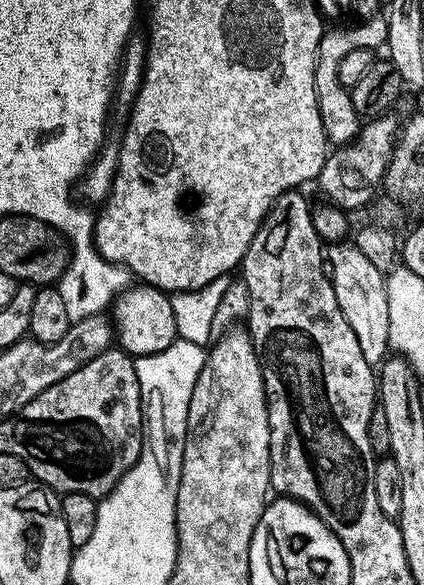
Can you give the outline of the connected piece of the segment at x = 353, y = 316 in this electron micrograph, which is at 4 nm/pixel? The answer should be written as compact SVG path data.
M338 241L325 250L325 260L329 265L329 277L335 290L336 301L343 316L355 333L355 342L363 350L363 358L371 365L380 365L390 355L388 344L389 313L385 276L362 254L354 243Z

